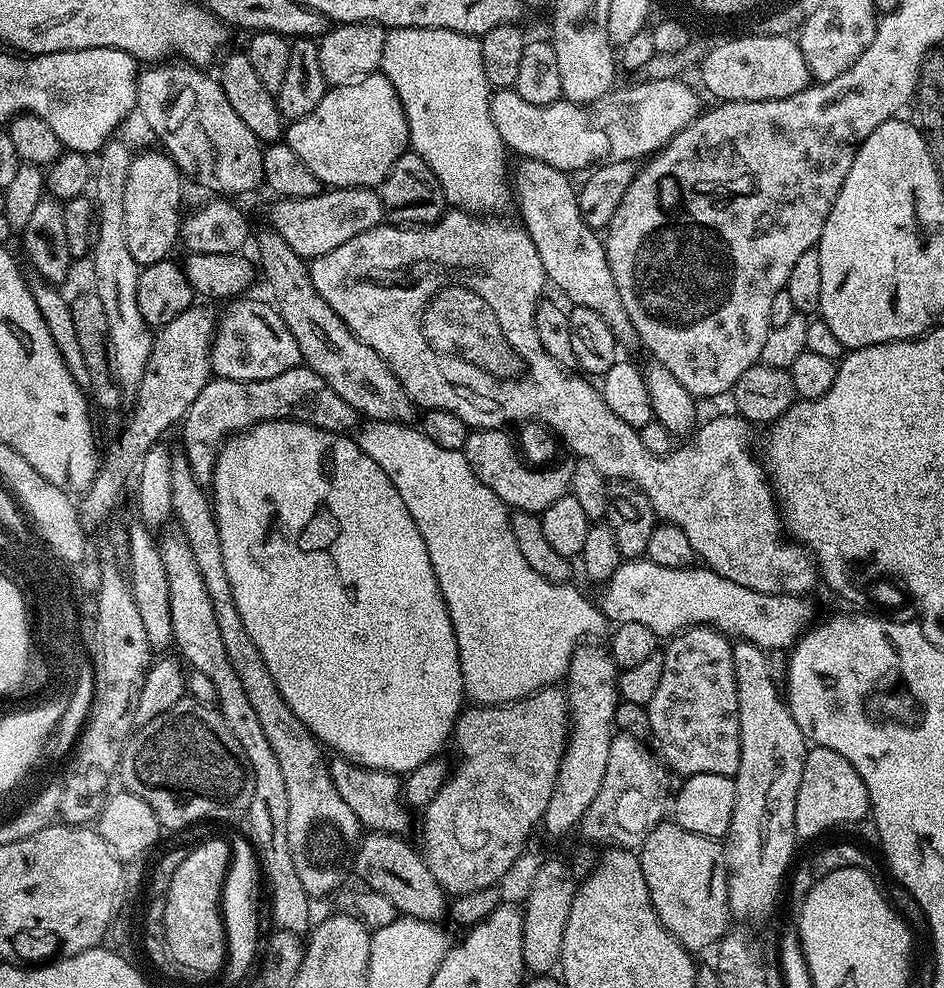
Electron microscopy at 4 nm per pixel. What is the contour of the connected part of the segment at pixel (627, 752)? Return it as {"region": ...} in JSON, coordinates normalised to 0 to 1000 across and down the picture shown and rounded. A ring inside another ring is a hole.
{"region":[[[660,739],[648,746],[646,768],[642,770],[642,783],[638,786],[638,800],[633,800],[629,812],[625,812],[625,820],[621,820],[617,831],[618,849],[624,855],[677,859],[689,840],[704,829],[703,794],[699,790],[699,781],[685,755],[678,749],[681,748],[677,744]]]}

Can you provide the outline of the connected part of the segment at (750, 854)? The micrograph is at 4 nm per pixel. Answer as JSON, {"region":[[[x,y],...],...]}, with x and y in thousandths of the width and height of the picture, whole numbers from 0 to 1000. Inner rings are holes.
{"region":[[[780,648],[775,652],[778,666],[778,690],[782,694],[782,731],[784,732],[784,770],[779,783],[780,811],[773,836],[767,868],[771,876],[771,921],[784,931],[805,931],[822,915],[826,894],[835,883],[839,861],[843,858],[845,847],[841,836],[841,816],[845,808],[845,796],[850,791],[850,775],[854,750],[845,731],[837,723],[828,696],[818,685],[814,673],[815,661],[799,654],[792,648]]]}

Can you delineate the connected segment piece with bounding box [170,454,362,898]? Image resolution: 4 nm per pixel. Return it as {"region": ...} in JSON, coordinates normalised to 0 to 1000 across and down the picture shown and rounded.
{"region":[[[193,460],[182,462],[180,476],[180,508],[182,521],[189,531],[189,537],[197,545],[201,553],[201,561],[206,561],[206,569],[210,571],[210,581],[214,581],[214,589],[218,591],[218,601],[222,601],[222,610],[227,613],[227,627],[231,629],[231,639],[235,642],[235,654],[239,654],[239,666],[244,666],[244,674],[248,674],[248,682],[256,690],[261,703],[265,706],[265,715],[273,726],[273,732],[282,743],[290,763],[294,767],[294,776],[299,778],[299,788],[303,791],[303,812],[305,813],[305,827],[303,828],[303,852],[307,856],[307,868],[311,868],[311,881],[316,881],[316,890],[326,902],[327,908],[347,907],[360,895],[364,887],[364,878],[370,878],[371,863],[380,855],[383,849],[383,835],[381,829],[367,816],[362,804],[354,796],[347,782],[349,770],[343,769],[344,760],[331,740],[307,719],[303,706],[294,698],[286,678],[282,678],[282,670],[278,670],[278,662],[273,662],[273,654],[269,654],[265,641],[252,622],[252,613],[248,613],[248,597],[239,586],[239,573],[235,569],[235,549],[231,545],[229,521],[225,518],[225,509],[218,501],[217,495],[206,484],[199,471],[199,465]]]}

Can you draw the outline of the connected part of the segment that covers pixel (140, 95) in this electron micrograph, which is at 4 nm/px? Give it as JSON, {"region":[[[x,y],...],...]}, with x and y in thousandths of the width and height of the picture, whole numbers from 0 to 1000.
{"region":[[[174,63],[168,67],[157,67],[149,72],[148,82],[146,83],[146,91],[144,92],[144,107],[146,110],[146,117],[157,124],[157,130],[162,134],[163,137],[169,141],[168,149],[173,153],[177,154],[179,158],[182,159],[182,163],[185,164],[186,169],[191,171],[192,175],[196,179],[199,178],[203,182],[209,182],[216,190],[221,190],[221,195],[225,196],[236,196],[242,200],[254,200],[257,194],[267,194],[271,189],[276,189],[278,183],[280,181],[280,173],[278,172],[278,160],[280,159],[280,150],[278,145],[266,134],[265,130],[261,128],[256,120],[252,119],[252,114],[244,107],[244,102],[239,99],[239,95],[235,91],[232,80],[228,76],[219,77],[219,72],[210,71],[209,66],[201,65],[198,63]]]}

